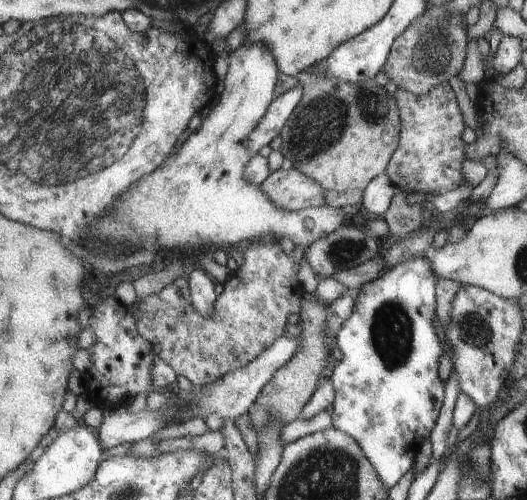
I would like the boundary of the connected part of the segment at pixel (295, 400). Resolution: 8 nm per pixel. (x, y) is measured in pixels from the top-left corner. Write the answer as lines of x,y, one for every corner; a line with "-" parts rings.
305,292
301,299
299,315
299,324
302,326
300,341
298,341
300,349
292,355
292,359
287,361
286,365
282,365
276,373
273,373
272,379
269,379
261,389
252,410
248,413
257,432
266,429
266,425
270,425
270,419
278,419
282,427
296,421
304,411
305,405
312,399
318,387
318,375
326,365
324,355
320,353
328,353
326,339
324,339
324,325
326,325
326,317
329,316
329,305
320,301
316,293

